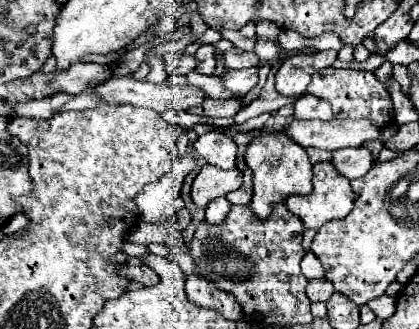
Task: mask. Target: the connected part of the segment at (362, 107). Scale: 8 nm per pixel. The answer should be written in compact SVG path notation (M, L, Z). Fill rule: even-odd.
M326 67L312 75L308 93L330 101L334 117L338 119L370 119L370 123L374 123L376 127L388 127L394 123L394 109L392 109L390 93L386 91L384 83L376 79L372 71Z

